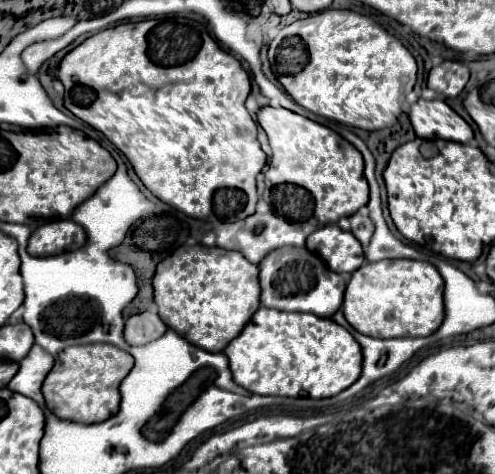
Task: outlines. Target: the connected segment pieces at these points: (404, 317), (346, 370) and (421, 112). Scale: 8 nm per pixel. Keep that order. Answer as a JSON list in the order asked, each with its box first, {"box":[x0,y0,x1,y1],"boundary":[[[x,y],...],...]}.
[{"box":[341,259,443,337],"boundary":[[[389,259],[361,265],[345,289],[341,307],[353,329],[369,337],[427,337],[443,323],[443,279],[435,265],[413,259]]]},{"box":[225,307,361,399],"boundary":[[[259,307],[241,335],[227,345],[225,355],[229,359],[229,369],[235,383],[257,395],[325,399],[341,393],[361,375],[361,351],[351,333],[345,327],[337,325],[333,319],[323,319],[311,313],[285,313]]]},{"box":[409,99,473,143],"boundary":[[[419,99],[411,105],[409,119],[419,137],[441,137],[457,143],[467,143],[473,139],[473,129],[469,123],[441,99]]]}]

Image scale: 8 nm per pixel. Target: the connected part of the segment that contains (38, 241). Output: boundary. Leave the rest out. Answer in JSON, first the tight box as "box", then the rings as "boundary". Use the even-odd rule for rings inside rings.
{"box":[29,219,87,257],"boundary":[[[57,219],[49,221],[41,227],[37,227],[29,237],[29,255],[41,257],[41,255],[57,255],[65,251],[79,249],[85,245],[87,235],[81,225],[77,225],[71,219]]]}

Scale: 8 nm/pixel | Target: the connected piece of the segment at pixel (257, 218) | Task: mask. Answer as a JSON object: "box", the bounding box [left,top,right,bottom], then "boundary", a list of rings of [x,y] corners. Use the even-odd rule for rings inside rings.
{"box":[215,201,316,263],"boundary":[[[258,201],[256,212],[249,215],[247,219],[235,221],[235,223],[223,223],[215,229],[217,235],[217,245],[223,249],[231,249],[231,251],[239,251],[241,255],[245,255],[251,263],[259,263],[269,251],[279,249],[279,247],[303,247],[307,237],[316,229],[307,222],[307,225],[297,225],[297,223],[289,223],[287,219],[279,217],[273,209],[270,213],[262,212],[261,201]]]}

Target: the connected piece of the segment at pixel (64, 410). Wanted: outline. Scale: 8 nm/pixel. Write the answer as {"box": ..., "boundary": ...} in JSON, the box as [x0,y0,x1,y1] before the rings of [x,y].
{"box":[41,343,133,423],"boundary":[[[107,343],[73,345],[55,357],[55,365],[41,387],[47,409],[59,419],[77,423],[101,423],[119,409],[119,385],[133,369],[133,357],[123,349]]]}

